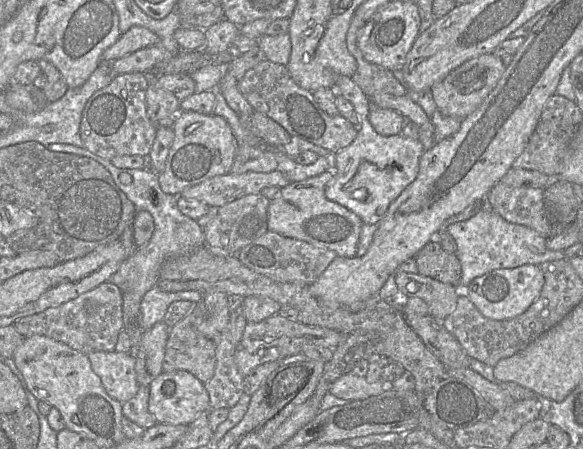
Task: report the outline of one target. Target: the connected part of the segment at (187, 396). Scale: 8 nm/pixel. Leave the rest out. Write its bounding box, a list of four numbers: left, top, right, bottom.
[148,370,210,425]

